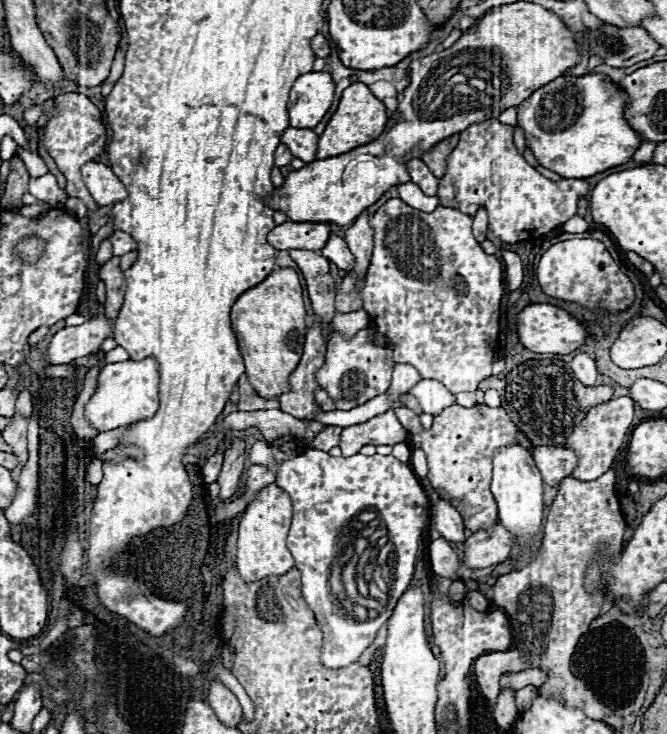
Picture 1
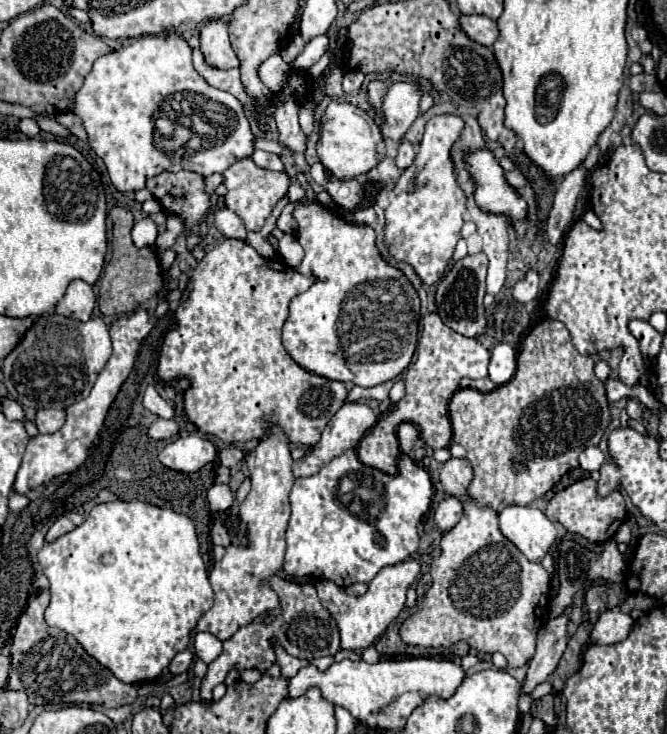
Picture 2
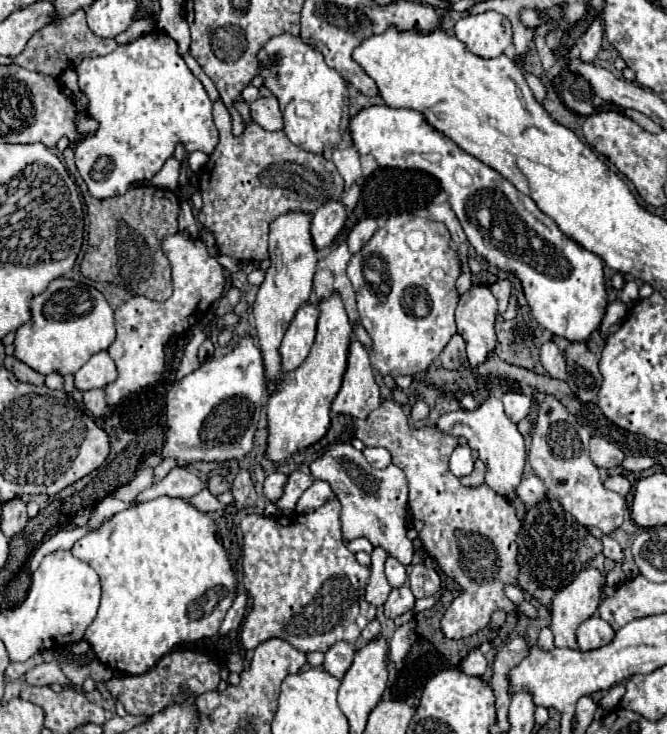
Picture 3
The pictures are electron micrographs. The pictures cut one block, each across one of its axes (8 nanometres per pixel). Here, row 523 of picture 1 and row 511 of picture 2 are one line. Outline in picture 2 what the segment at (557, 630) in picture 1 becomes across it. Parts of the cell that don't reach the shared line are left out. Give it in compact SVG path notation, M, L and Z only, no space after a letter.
M592 478L574 482L566 490L560 490L554 494L554 498L548 502L546 516L552 522L560 522L568 532L576 532L584 536L590 542L606 542L610 540L618 526L626 518L626 508L624 508L624 498L618 490L612 490L606 498L598 496L598 484Z

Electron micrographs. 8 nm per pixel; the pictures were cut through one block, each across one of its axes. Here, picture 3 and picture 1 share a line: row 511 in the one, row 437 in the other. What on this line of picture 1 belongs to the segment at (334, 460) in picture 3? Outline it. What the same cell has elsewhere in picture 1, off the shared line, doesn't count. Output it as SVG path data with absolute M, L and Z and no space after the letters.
M392 410L374 416L372 420L364 422L364 424L354 424L354 426L346 426L342 430L342 438L340 438L340 450L342 456L354 456L360 452L362 446L394 446L406 440L406 430L402 428L402 424L398 422L398 418L394 416Z

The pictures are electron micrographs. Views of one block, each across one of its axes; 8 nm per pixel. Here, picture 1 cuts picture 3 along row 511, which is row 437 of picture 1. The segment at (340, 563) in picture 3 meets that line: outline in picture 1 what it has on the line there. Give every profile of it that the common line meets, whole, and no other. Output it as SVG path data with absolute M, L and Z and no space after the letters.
M326 426L326 430L322 430L316 438L312 438L312 448L318 448L318 450L324 450L328 452L330 448L338 446L338 440L340 440L340 428L338 426Z

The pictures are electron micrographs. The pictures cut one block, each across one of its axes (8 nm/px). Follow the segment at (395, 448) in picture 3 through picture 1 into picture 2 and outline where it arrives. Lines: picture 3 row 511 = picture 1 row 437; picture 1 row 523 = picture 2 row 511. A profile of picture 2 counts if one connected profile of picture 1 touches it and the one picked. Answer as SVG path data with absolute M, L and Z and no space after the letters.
M450 458L440 470L440 482L448 496L456 496L464 504L464 516L460 522L442 536L442 554L432 560L430 574L432 586L424 596L424 602L416 614L404 620L400 626L400 638L412 646L452 646L454 642L466 640L470 648L478 652L494 654L500 652L508 660L508 668L522 668L534 656L538 630L548 620L550 604L550 574L540 562L530 562L498 528L498 514L490 506L478 506L474 498L468 498L468 486L474 478L472 466L466 460Z

